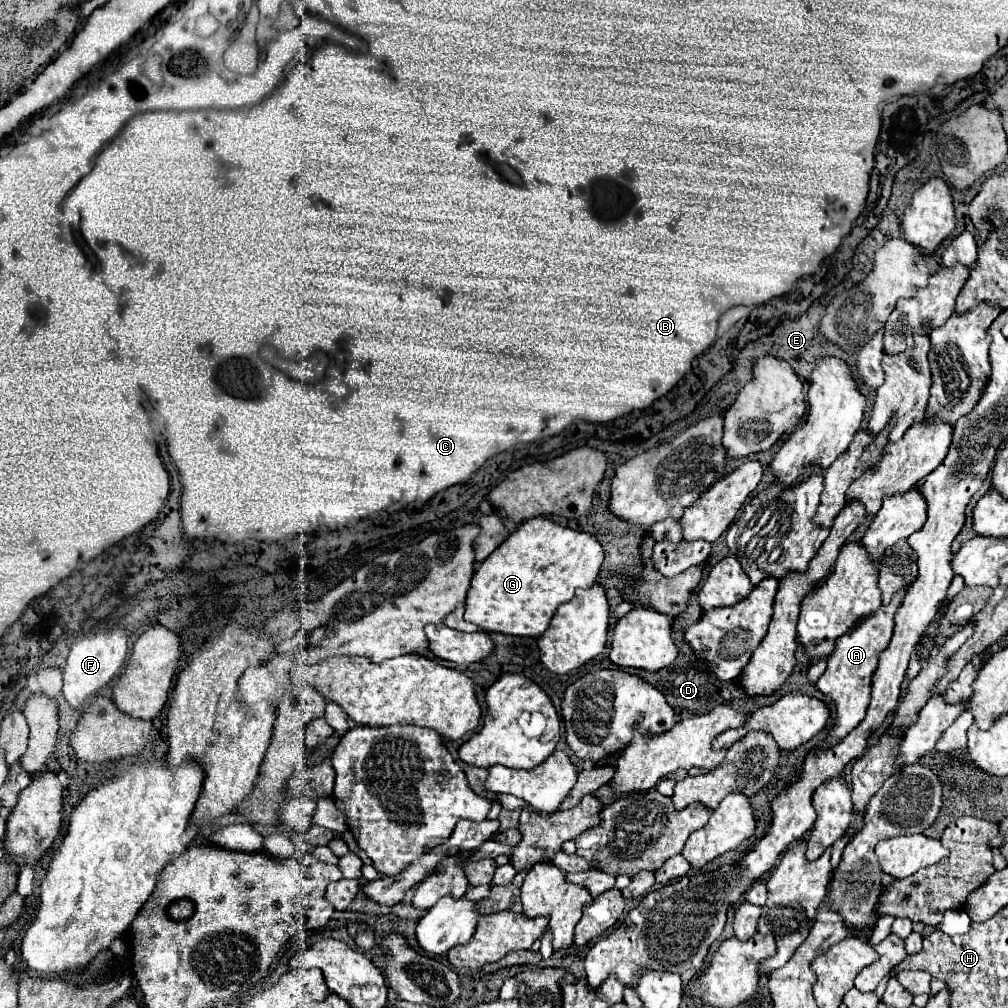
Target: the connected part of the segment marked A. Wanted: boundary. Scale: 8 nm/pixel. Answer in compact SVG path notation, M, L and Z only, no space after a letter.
M899 590L899 594L895 594L895 598L891 598L891 602L887 606L881 606L877 612L869 614L867 620L859 622L857 628L851 628L835 644L835 654L831 654L831 658L827 660L827 670L817 680L817 690L835 704L835 724L829 730L829 736L825 740L821 740L821 744L815 750L831 748L837 742L841 742L847 736L847 732L851 732L861 722L861 718L865 716L865 710L867 710L869 698L871 698L869 680L877 668L877 656L891 642L893 616L895 616L897 608L901 606L905 592L907 590Z

